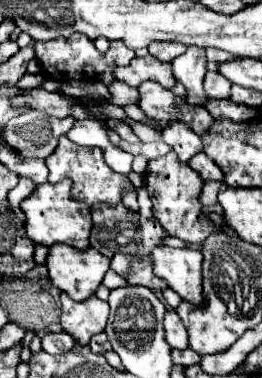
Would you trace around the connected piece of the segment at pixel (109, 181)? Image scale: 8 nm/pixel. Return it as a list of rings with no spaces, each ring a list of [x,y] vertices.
[[[68,137],[60,139],[56,151],[46,159],[46,165],[50,169],[50,179],[48,179],[50,183],[70,179],[72,181],[72,197],[76,201],[84,201],[88,205],[108,203],[110,207],[114,207],[122,201],[122,191],[132,189],[132,183],[126,175],[120,175],[106,165],[104,151],[100,147],[80,147],[80,145],[74,145]]]

